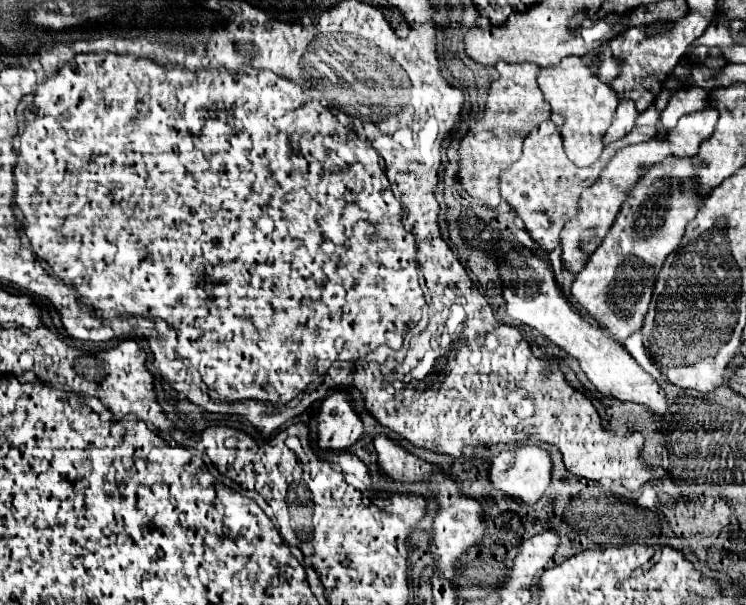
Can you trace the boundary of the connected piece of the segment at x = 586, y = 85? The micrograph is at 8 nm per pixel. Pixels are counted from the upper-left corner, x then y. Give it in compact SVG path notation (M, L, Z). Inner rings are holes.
M574 55L564 57L564 61L554 67L540 67L538 85L546 101L550 103L552 113L560 113L566 117L566 123L562 127L562 139L568 159L578 167L592 165L604 149L602 133L606 131L606 125L610 125L610 119L614 117L614 109L618 105L614 89L598 81L596 75L582 65L582 59Z

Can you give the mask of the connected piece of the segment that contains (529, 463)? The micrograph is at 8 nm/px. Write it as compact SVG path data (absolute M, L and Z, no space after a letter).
M528 445L510 447L508 451L502 451L498 457L490 461L488 469L488 479L492 481L494 489L520 505L534 505L544 495L550 477L552 477L550 455L542 447L528 447Z

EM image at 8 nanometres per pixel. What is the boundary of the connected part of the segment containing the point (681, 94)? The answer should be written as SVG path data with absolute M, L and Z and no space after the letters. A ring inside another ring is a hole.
M684 87L684 89L676 91L660 115L662 129L670 131L682 115L696 113L698 109L702 109L708 101L706 97L708 97L706 91L698 89L698 87Z

